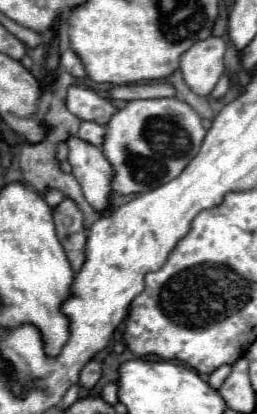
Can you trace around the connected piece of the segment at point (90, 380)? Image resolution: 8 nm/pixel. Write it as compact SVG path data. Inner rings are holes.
M88 361L86 365L84 365L84 369L80 371L80 385L84 387L84 389L94 389L94 385L98 383L98 379L100 379L100 375L102 375L102 365L98 363L98 361Z

